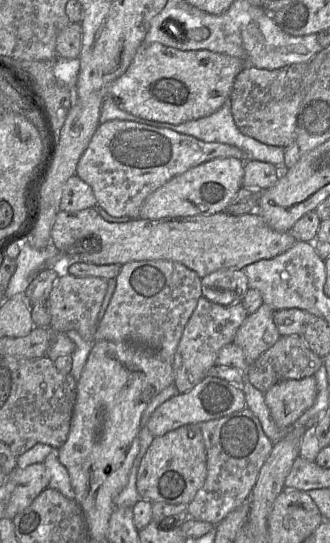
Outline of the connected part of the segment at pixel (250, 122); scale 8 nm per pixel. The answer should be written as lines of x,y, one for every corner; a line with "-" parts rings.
309,62
275,70
245,66
236,76
229,97
234,122
239,131
261,143
288,147
296,137
297,116
302,100
313,82

